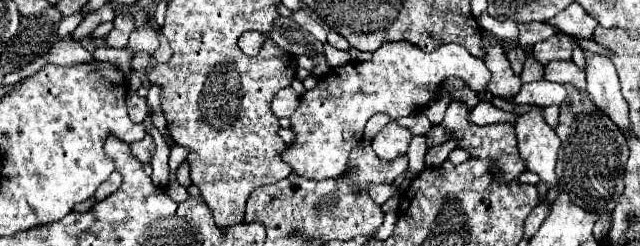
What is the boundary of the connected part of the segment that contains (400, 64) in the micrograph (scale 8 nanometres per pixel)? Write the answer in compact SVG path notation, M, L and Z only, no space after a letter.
M395 41L395 43L381 45L369 61L349 61L343 67L335 67L325 77L321 77L313 89L301 95L299 109L291 115L291 129L295 133L295 141L287 143L289 149L281 157L285 163L291 165L293 173L305 179L315 179L315 181L335 179L335 177L339 179L349 169L349 151L355 145L359 145L359 141L363 139L363 127L375 113L387 113L391 119L399 119L415 111L421 111L435 97L443 79L451 75L467 81L467 85L477 93L483 91L491 79L491 73L485 67L485 63L479 57L473 57L461 45L443 45L433 53L425 53L407 41Z

